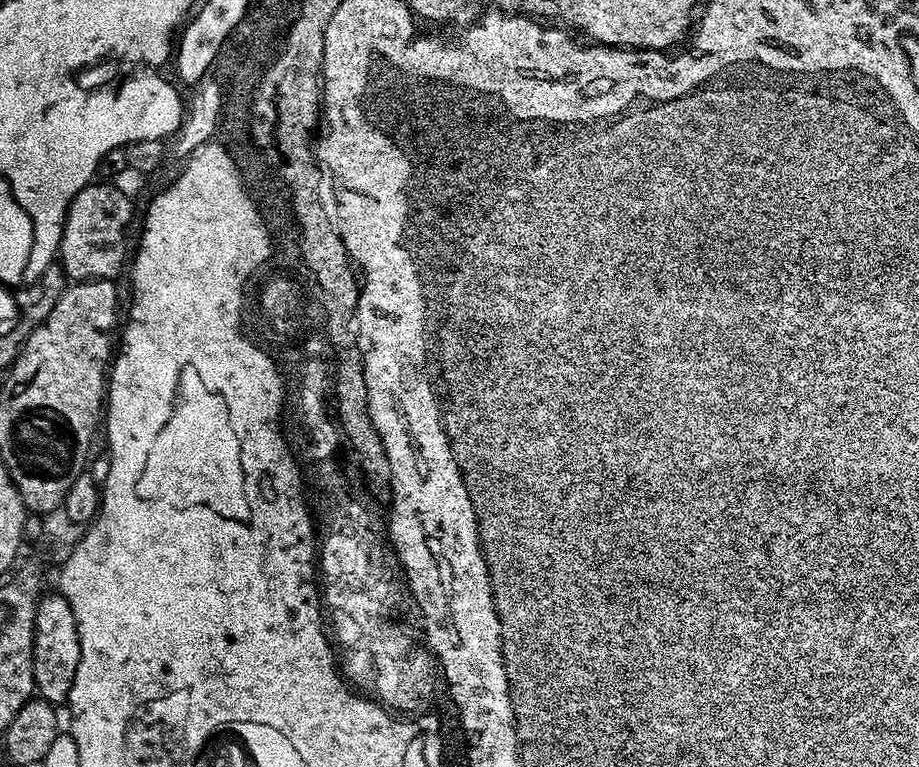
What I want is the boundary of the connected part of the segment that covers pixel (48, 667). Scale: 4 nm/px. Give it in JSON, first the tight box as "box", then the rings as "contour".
{"box":[32,590,80,706],"contour":[[[52,590],[49,596],[41,595],[36,606],[32,643],[32,673],[39,699],[53,706],[67,705],[70,686],[74,686],[74,670],[78,670],[79,657],[80,635],[74,610],[70,610],[70,602],[66,602],[66,598],[56,590]]]}

